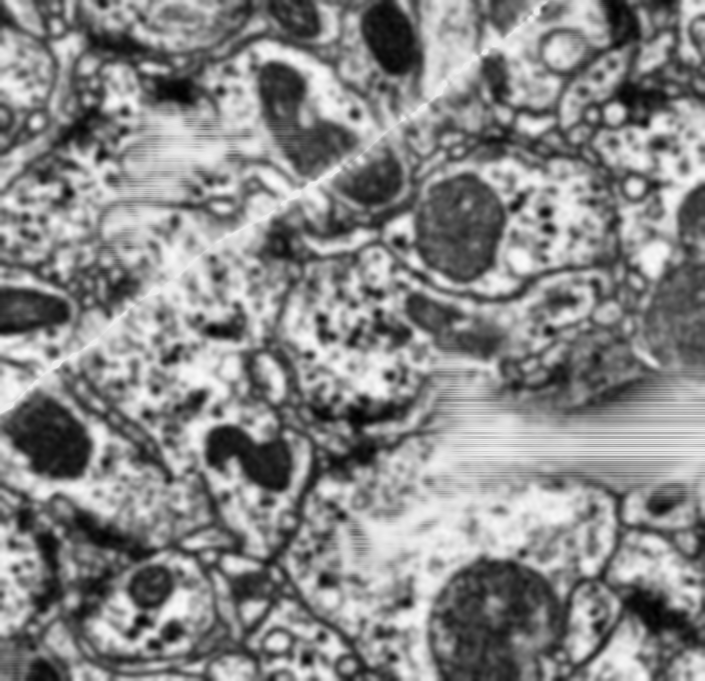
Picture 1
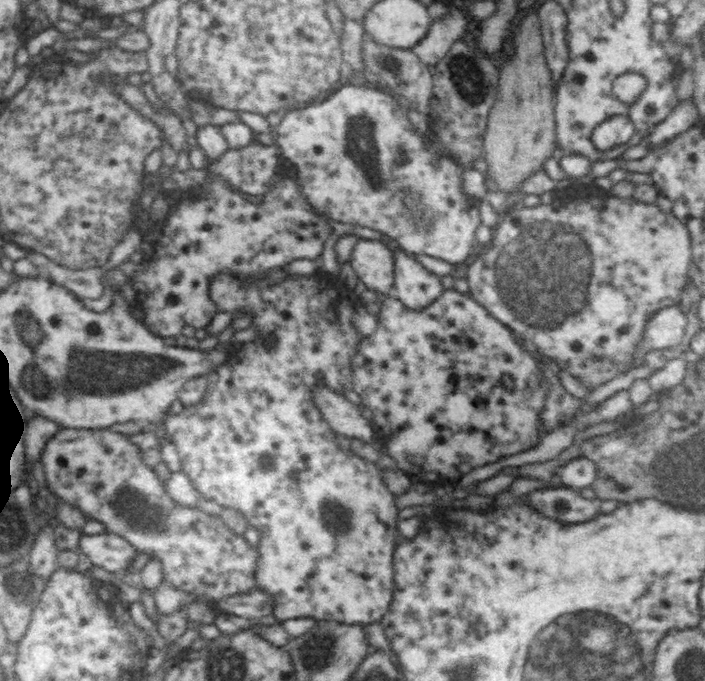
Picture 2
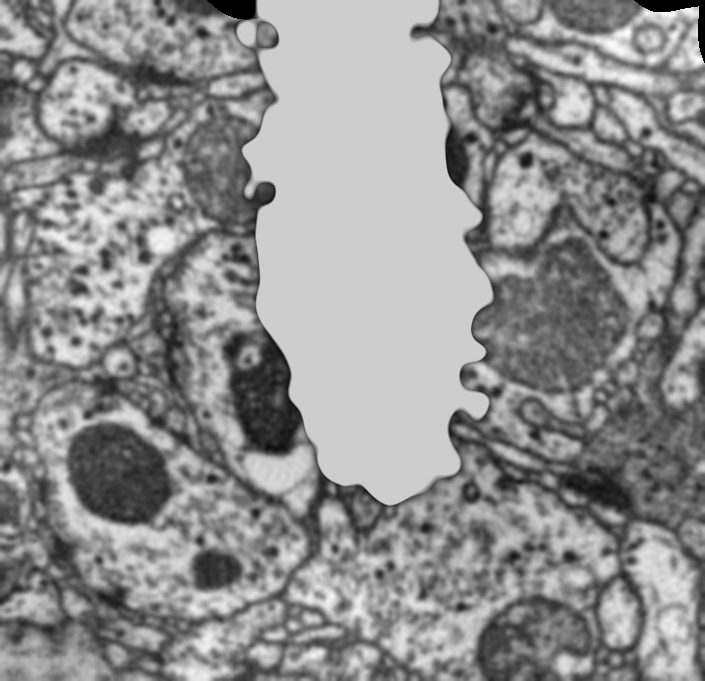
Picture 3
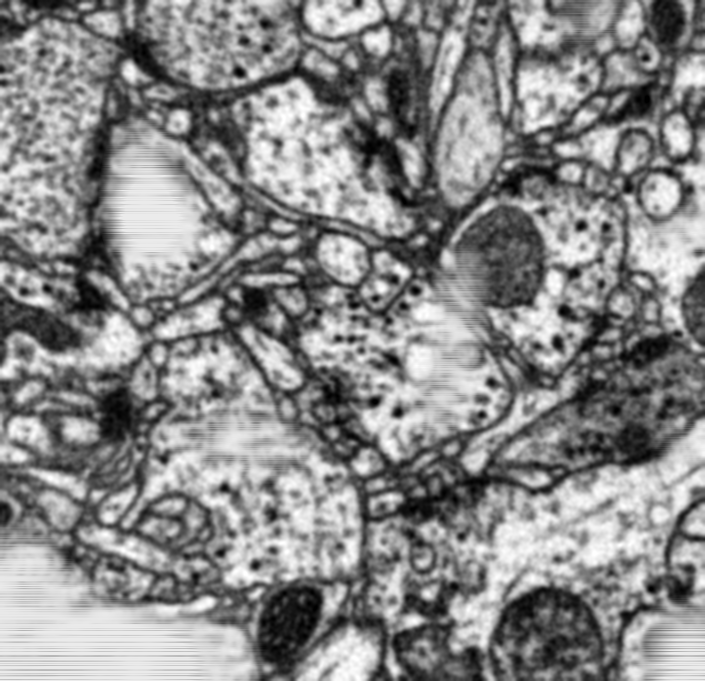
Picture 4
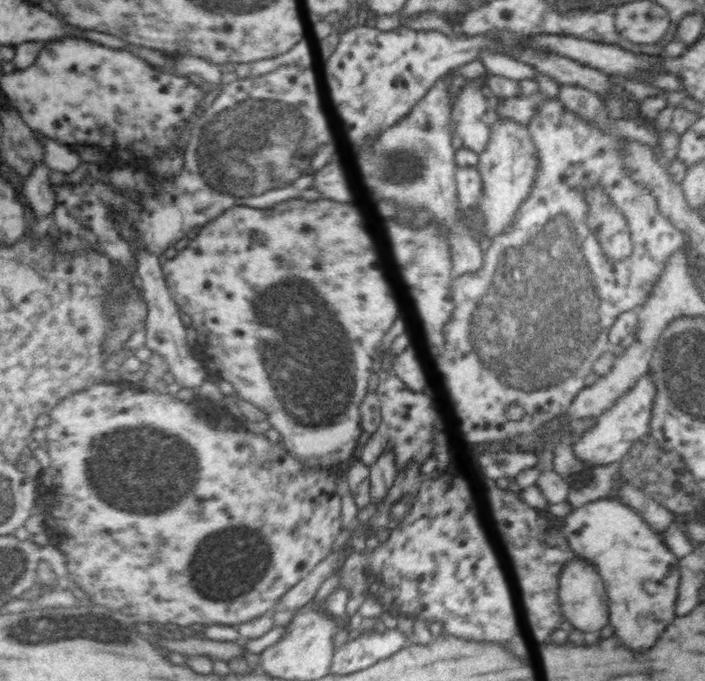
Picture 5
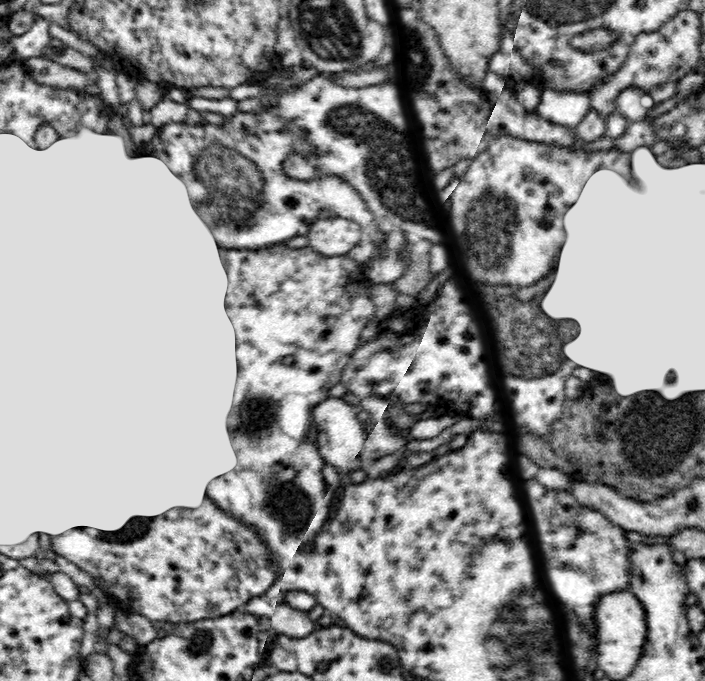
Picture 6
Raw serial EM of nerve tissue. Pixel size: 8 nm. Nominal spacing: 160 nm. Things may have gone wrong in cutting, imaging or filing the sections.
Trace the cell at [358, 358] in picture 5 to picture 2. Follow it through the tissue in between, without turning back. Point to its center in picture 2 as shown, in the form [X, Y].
[256, 443]

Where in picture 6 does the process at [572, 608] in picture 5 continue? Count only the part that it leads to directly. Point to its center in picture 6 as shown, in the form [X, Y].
[621, 619]

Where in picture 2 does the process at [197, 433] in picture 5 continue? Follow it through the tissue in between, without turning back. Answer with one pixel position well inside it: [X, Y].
[100, 472]

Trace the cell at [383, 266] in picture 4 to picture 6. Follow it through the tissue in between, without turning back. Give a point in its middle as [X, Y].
[225, 188]

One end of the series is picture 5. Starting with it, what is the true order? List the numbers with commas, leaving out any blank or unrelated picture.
5, 3, 6, 1, 2, 4

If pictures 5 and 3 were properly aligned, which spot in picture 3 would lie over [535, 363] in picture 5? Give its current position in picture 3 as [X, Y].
[550, 355]

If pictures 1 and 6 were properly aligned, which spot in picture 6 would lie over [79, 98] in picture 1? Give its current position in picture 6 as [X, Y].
[133, 137]

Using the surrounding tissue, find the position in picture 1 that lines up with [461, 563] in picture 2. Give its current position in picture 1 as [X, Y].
[384, 512]

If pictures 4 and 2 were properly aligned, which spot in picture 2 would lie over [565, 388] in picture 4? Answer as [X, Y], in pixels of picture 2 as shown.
[613, 421]

